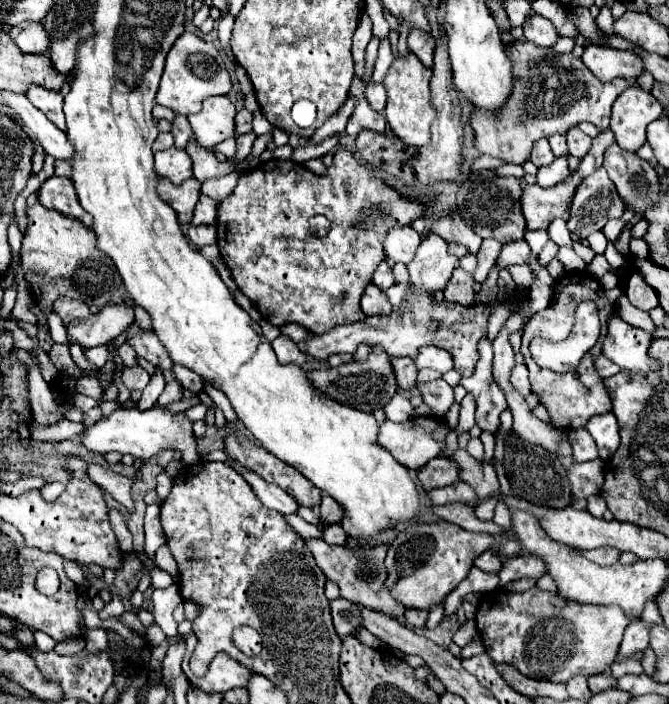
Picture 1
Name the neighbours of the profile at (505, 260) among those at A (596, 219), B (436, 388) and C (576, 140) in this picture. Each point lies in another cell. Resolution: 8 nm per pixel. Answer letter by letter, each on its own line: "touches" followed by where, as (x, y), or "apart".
A: apart
B: apart
C: apart

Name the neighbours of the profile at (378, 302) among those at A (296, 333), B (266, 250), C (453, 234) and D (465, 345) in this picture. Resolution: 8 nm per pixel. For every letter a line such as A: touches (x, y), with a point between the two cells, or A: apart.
A: apart
B: touches (360, 299)
C: apart
D: touches (381, 314)

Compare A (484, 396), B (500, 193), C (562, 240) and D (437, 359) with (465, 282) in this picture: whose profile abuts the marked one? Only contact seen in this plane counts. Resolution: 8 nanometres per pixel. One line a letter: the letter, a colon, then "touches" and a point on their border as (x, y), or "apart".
A: apart
B: apart
C: apart
D: apart

